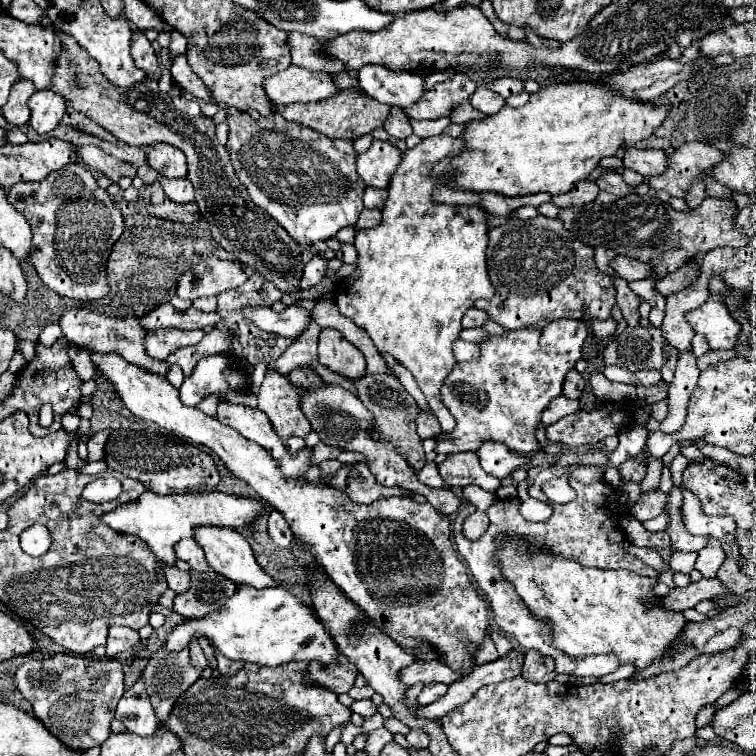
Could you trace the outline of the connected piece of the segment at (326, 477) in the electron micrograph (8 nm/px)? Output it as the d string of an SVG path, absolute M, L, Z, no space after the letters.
M324 460L324 462L320 462L318 464L318 468L320 468L320 472L322 472L322 476L320 476L320 484L324 484L324 486L330 486L330 480L332 480L332 476L336 476L338 474L338 470L342 468L342 462L340 460Z

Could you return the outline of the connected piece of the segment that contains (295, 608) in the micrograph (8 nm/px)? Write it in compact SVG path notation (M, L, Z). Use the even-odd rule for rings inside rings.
M240 588L218 612L202 618L202 620L190 620L174 628L174 632L168 636L166 648L168 652L178 652L184 646L188 646L192 634L200 636L204 634L208 640L212 640L220 652L232 660L244 660L244 662L256 662L262 666L278 666L290 660L316 660L322 666L330 666L338 660L340 652L334 644L334 638L326 632L320 618L302 604L292 592L284 588Z

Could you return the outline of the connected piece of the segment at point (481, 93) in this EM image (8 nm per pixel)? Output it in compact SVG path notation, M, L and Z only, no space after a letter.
M478 86L476 92L472 94L470 104L472 104L476 110L492 116L492 114L496 114L496 112L504 106L504 98L502 98L500 94L496 94L496 92L492 92L492 90L486 88L486 86Z

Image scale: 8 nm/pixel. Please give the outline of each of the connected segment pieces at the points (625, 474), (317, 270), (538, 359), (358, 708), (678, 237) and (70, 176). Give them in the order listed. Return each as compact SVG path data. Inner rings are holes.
M630 456L626 462L620 464L620 474L624 480L640 482L646 476L646 466L636 456Z
M314 256L314 258L304 266L304 274L302 274L302 280L300 280L300 288L306 290L306 288L316 286L316 284L326 276L326 270L328 270L328 258L324 258L324 256Z
M562 318L550 322L544 328L526 328L526 330L512 330L504 332L502 336L488 334L480 344L480 358L470 362L460 362L448 374L442 386L442 402L448 406L450 414L456 418L456 428L452 432L438 434L436 440L436 454L456 454L456 452L476 452L484 442L502 442L508 450L516 454L532 456L540 450L536 440L536 428L540 424L542 412L548 402L562 394L562 384L566 374L576 366L582 358L582 346L588 336L588 326L580 320Z
M360 700L354 706L350 706L350 710L356 712L356 714L360 714L360 716L364 716L364 718L374 716L378 712L378 708L376 708L376 704L372 700Z
M630 194L606 206L588 204L584 208L564 208L560 212L560 220L564 222L564 228L586 246L612 248L620 256L646 262L654 270L656 273L654 279L630 282L629 286L642 300L650 303L652 308L648 320L652 322L652 326L660 326L665 316L666 298L656 291L654 287L656 280L684 266L688 258L696 254L706 254L712 248L718 246L744 248L744 244L750 240L750 234L746 232L746 228L736 226L738 212L736 202L732 202L730 198L706 198L698 208L678 212L668 202L662 202L652 194L644 196Z
M68 164L58 172L52 172L42 182L18 182L8 190L8 202L24 214L28 224L32 226L32 248L30 248L30 262L36 268L42 282L52 288L54 292L76 298L82 302L100 300L108 294L106 284L106 260L114 246L114 242L124 232L124 218L122 212L114 206L112 198L106 190L96 184L96 178L86 166Z

